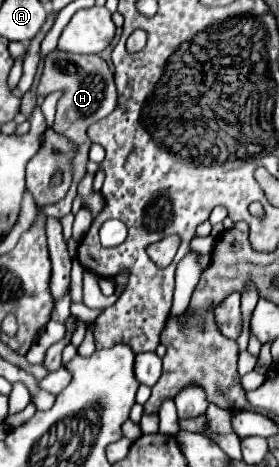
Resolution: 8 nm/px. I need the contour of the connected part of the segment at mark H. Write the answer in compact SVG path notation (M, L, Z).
M52 50L44 56L44 70L40 76L40 84L38 84L38 94L40 96L48 96L50 92L62 92L60 100L58 100L58 108L56 108L56 120L54 120L54 130L62 136L66 136L70 142L76 144L76 154L72 158L72 186L68 190L68 194L56 202L50 204L46 208L42 208L40 212L44 216L56 216L62 218L64 214L68 214L72 210L72 200L76 196L76 186L80 182L80 178L86 172L86 162L88 162L88 148L90 148L90 138L86 136L86 130L90 124L106 118L114 108L116 108L116 86L114 86L114 76L108 68L108 64L96 56L96 54L70 54L70 52L62 52L62 50Z

